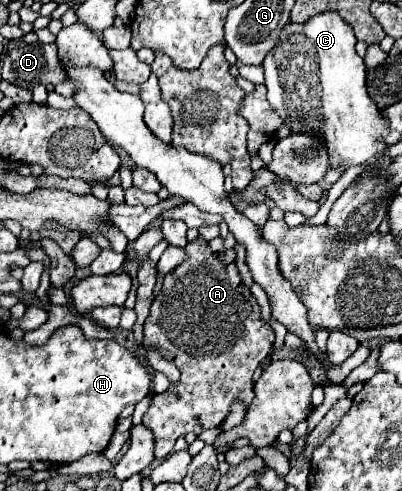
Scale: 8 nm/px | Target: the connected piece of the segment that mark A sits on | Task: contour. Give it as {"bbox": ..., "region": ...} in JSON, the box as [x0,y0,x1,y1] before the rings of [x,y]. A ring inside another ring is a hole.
{"bbox":[143,237,275,459],"region":[[[201,237],[189,241],[185,251],[187,259],[179,267],[175,267],[175,271],[169,271],[165,275],[163,287],[155,295],[151,313],[145,321],[145,345],[157,347],[165,357],[173,359],[173,363],[181,369],[181,381],[177,385],[171,385],[169,391],[153,395],[153,403],[149,411],[143,415],[143,425],[155,437],[157,459],[169,457],[179,437],[187,433],[201,435],[211,427],[219,427],[225,421],[229,407],[235,399],[241,399],[245,405],[249,405],[255,397],[253,393],[255,369],[269,355],[275,341],[271,325],[261,319],[259,303],[239,277],[239,271],[235,267],[235,251],[229,249],[223,255],[215,255],[209,249],[209,243],[203,241]]]}

